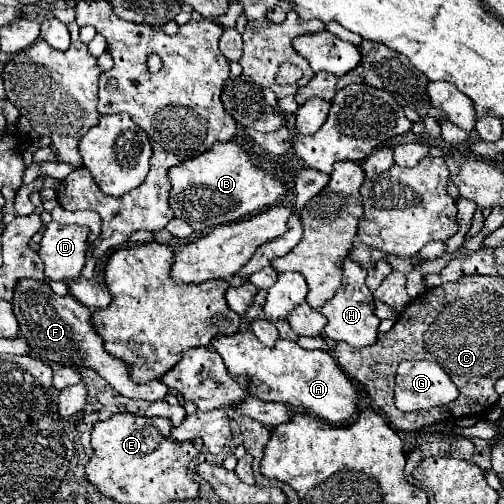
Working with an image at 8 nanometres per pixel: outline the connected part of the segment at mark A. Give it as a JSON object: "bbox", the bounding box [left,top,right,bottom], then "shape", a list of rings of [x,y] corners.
{"bbox":[210,331,358,425],"shape":[[[240,331],[234,335],[216,335],[210,349],[214,349],[230,373],[230,377],[248,377],[250,397],[262,401],[280,401],[294,411],[308,411],[334,425],[352,417],[358,407],[358,392],[336,359],[326,351],[308,351],[294,341],[278,339],[274,347],[264,347],[256,335]]]}

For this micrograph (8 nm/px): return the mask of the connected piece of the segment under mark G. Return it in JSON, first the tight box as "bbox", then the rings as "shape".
{"bbox":[394,361,458,411],"shape":[[[404,361],[398,367],[394,391],[400,411],[426,411],[458,397],[448,373],[432,361]]]}

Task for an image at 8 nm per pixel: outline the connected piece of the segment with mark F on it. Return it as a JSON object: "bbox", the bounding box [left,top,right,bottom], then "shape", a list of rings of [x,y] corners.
{"bbox":[12,279,168,401],"shape":[[[24,279],[16,287],[16,297],[12,299],[12,305],[16,311],[16,319],[20,321],[20,335],[24,337],[28,347],[42,359],[58,365],[68,365],[74,369],[94,369],[118,393],[130,399],[160,401],[166,397],[168,387],[156,379],[148,383],[134,383],[134,379],[128,373],[128,365],[104,349],[102,337],[96,333],[94,325],[90,323],[88,307],[82,305],[72,295],[58,297],[48,283]]]}

